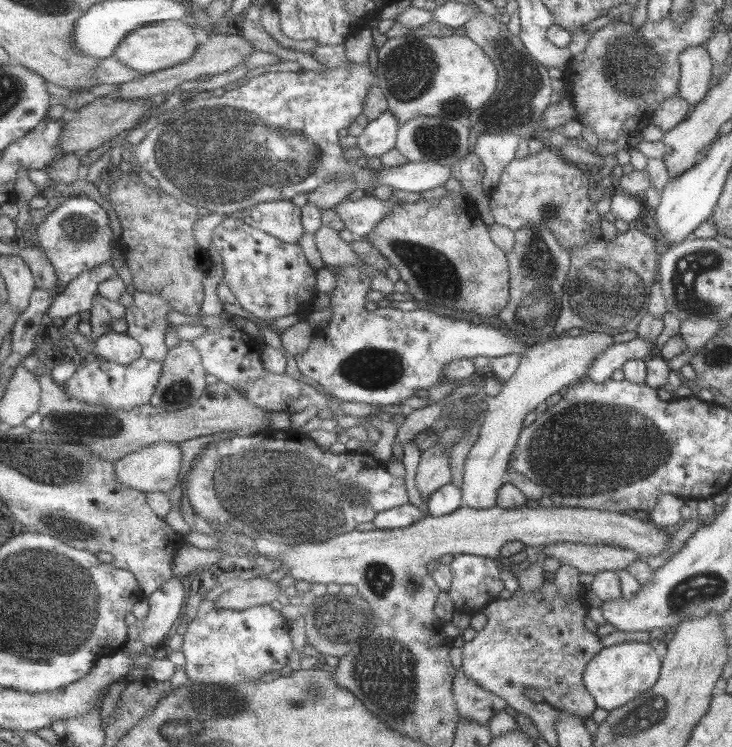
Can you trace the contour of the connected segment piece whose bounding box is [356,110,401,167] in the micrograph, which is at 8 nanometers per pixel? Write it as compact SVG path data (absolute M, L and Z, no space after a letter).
M390 110L371 120L366 132L359 136L358 147L364 149L364 157L358 158L356 163L362 167L365 159L372 158L372 156L381 157L385 152L394 148L400 128L397 116Z

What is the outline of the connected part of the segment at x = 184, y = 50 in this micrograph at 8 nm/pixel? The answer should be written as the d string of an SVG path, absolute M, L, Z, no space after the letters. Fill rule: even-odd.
M166 20L164 22L146 25L138 30L132 31L124 42L118 47L115 55L128 64L134 70L152 74L167 68L178 66L178 64L194 58L200 49L196 28L187 24L185 20Z

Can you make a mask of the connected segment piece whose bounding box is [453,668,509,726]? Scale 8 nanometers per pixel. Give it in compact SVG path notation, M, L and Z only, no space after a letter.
M457 670L453 679L453 698L461 718L487 726L490 718L509 706L500 696L484 690Z

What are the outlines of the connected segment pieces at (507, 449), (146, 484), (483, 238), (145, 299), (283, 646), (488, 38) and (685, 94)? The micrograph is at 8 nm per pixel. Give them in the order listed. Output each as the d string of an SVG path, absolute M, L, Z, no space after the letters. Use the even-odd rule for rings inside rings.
M586 332L581 336L553 336L528 346L518 368L512 377L503 383L501 391L486 398L488 409L484 422L480 427L478 439L465 459L461 487L464 506L476 510L496 506L498 488L506 482L508 462L524 428L522 422L525 416L535 410L540 402L560 392L564 386L573 386L578 378L588 374L594 359L612 344L614 340L611 335Z
M160 442L152 446L130 453L124 459L116 463L116 477L118 482L130 488L138 488L142 492L170 493L180 482L184 462L184 450L180 448L180 442Z
M465 191L461 194L447 192L442 198L421 199L395 206L366 238L399 271L400 278L407 284L408 293L416 302L420 300L434 306L438 304L455 310L474 312L478 317L496 317L508 304L510 272L507 254L492 242L489 226L481 220L473 201Z
M136 289L135 306L126 310L126 327L123 329L141 341L144 356L165 362L171 348L167 343L170 313L176 306L160 294Z
M207 604L190 625L185 627L182 651L187 658L188 675L192 684L218 684L238 687L240 683L264 678L273 670L281 671L290 664L294 650L294 640L290 636L292 621L288 620L282 610L274 610L270 604L252 606L246 610L220 609Z
M478 11L472 15L472 19L468 20L465 24L466 36L482 47L482 50L492 59L495 64L498 84L492 98L482 105L482 108L478 108L469 114L470 126L476 130L476 134L502 134L514 133L522 137L533 136L546 136L548 133L542 126L542 117L544 117L544 111L548 109L550 105L550 96L552 96L552 77L548 75L548 69L540 64L532 55L528 54L524 42L522 42L518 36L515 36L510 32L507 26L506 18L498 18L491 14Z
M690 46L678 56L680 61L679 94L691 106L704 100L710 90L714 62L706 46Z

